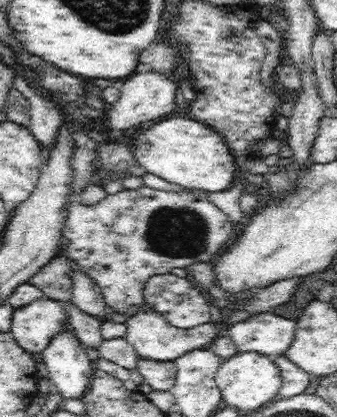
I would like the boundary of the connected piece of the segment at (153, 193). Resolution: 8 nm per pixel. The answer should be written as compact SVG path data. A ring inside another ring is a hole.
M144 186L135 191L123 190L116 195L108 195L94 205L84 205L79 198L72 198L63 229L63 236L69 239L69 243L63 252L97 283L107 305L116 312L124 313L130 305L145 304L144 289L146 281L152 276L171 273L174 267L188 271L192 264L198 262L214 264L218 251L230 237L234 225L206 198L208 194L204 191L195 194L192 191L172 193Z

